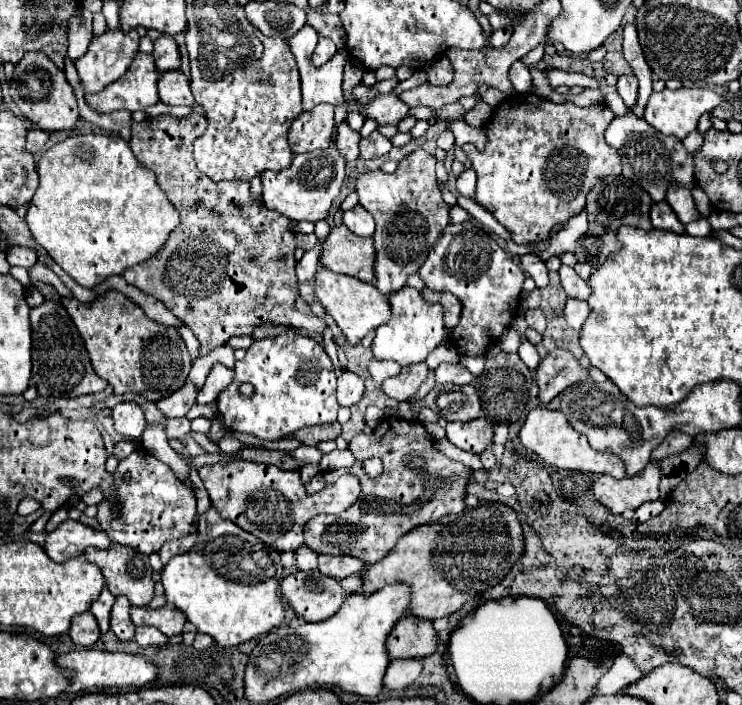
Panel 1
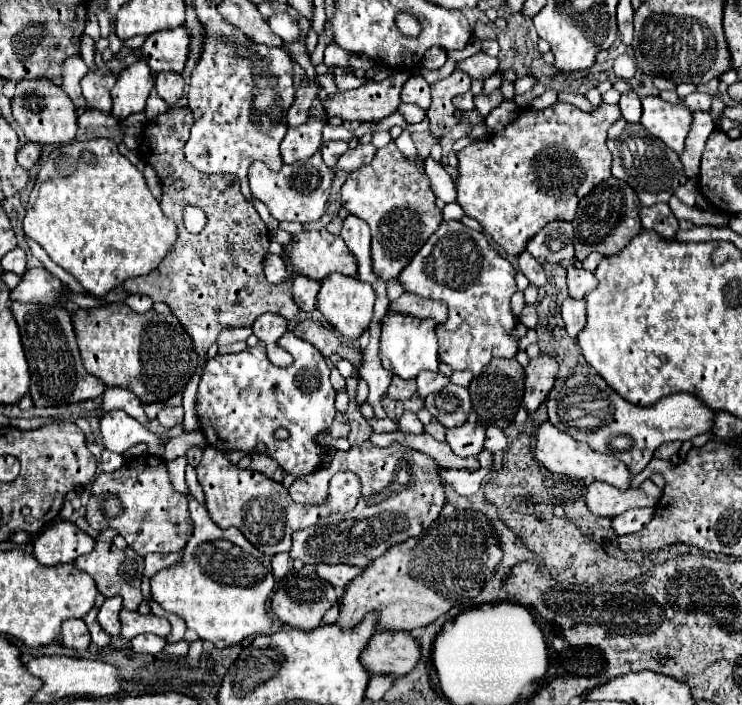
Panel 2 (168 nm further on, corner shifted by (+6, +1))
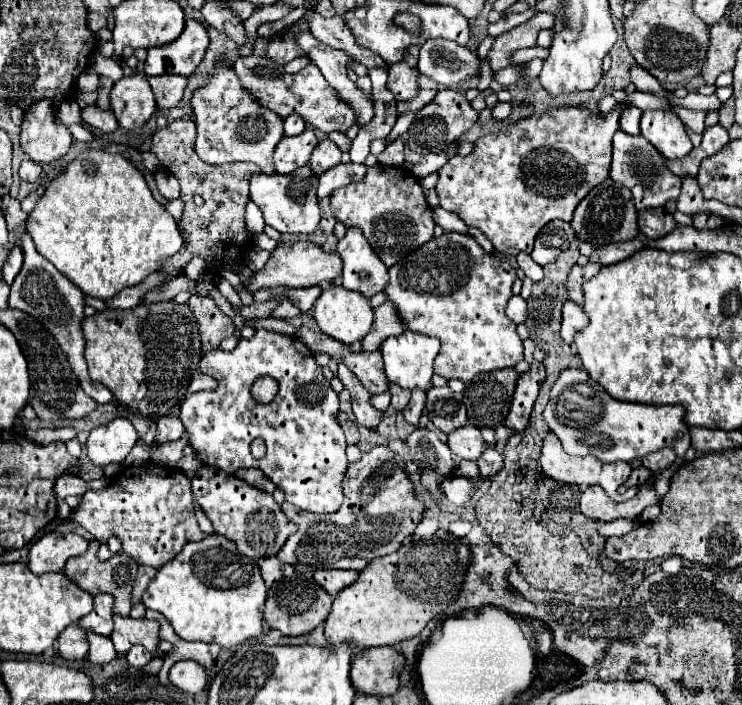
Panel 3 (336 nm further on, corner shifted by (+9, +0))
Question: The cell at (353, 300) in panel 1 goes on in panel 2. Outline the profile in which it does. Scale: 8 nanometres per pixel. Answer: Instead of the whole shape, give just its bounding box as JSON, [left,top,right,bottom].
[316,273,374,341]

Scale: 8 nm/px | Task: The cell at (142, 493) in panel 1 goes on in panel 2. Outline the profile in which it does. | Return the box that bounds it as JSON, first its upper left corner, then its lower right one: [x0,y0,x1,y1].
[86,455,194,557]

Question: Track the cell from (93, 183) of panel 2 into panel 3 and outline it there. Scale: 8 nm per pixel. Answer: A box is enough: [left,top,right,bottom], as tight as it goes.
[25,150,183,300]

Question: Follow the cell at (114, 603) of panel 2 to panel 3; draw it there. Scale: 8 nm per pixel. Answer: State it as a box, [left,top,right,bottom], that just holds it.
[81,594,113,636]

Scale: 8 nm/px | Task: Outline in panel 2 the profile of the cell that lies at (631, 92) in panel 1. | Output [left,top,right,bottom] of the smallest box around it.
[618,91,642,123]

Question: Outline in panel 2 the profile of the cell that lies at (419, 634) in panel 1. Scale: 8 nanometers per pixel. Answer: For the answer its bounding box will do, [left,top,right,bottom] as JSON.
[360,633,420,675]

